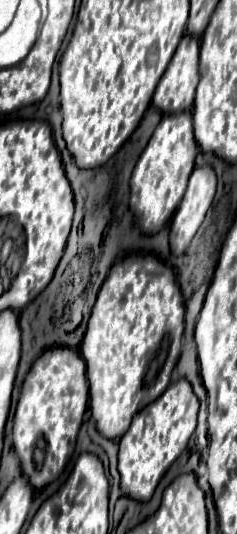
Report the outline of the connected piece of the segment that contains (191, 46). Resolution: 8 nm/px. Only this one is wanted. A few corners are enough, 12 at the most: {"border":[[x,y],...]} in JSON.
{"border":[[184,34],[152,104],[190,110],[200,38]]}

